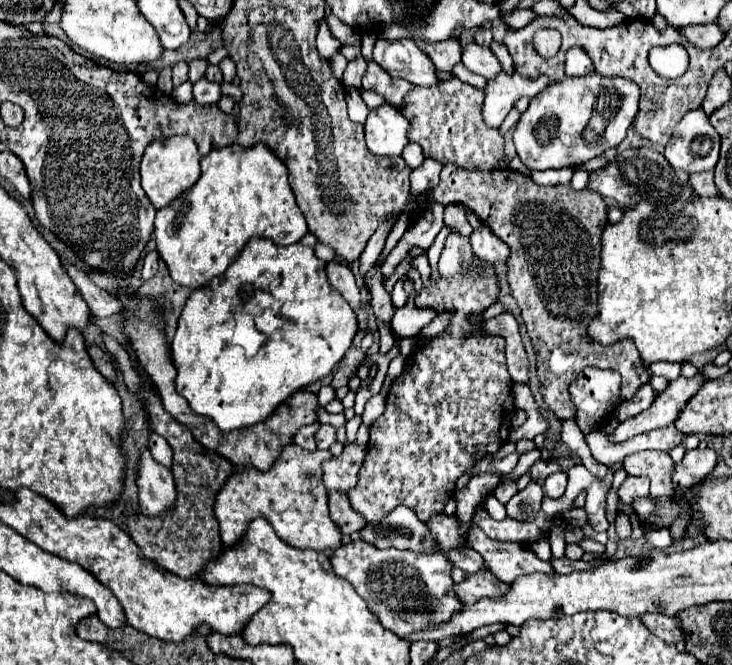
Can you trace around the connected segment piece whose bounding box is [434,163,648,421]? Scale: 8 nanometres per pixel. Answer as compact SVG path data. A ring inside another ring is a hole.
M446 163L440 175L440 183L434 189L434 201L442 205L458 203L474 211L480 217L480 221L488 225L492 233L496 233L512 249L506 261L508 283L512 289L512 297L518 301L522 309L522 319L528 327L528 335L536 349L538 379L542 383L540 391L544 395L544 401L550 405L550 409L558 419L562 421L574 419L576 407L570 401L568 387L584 367L618 371L622 375L620 399L632 399L640 389L640 385L648 383L648 373L632 341L626 339L610 347L604 347L594 343L586 333L588 323L596 315L596 305L598 305L596 275L600 271L600 235L604 225L608 225L606 203L596 191L590 191L590 189L574 191L570 185L552 185L552 187L536 185L530 179L530 175L522 175L512 169L496 169L492 173L480 173L480 171L460 169L458 165Z

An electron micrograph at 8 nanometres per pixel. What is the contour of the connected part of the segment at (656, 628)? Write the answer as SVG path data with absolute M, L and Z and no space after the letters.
M646 613L646 615L640 617L640 621L650 629L650 633L654 633L656 637L664 639L670 645L676 645L678 641L684 643L684 639L688 637L688 635L682 633L680 623L674 617L658 615L658 613Z

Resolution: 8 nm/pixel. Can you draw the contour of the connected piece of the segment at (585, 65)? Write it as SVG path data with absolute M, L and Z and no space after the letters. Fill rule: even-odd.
M572 47L566 53L566 75L570 77L584 77L590 75L594 71L592 59L588 57L588 53L584 53L584 49L580 47Z

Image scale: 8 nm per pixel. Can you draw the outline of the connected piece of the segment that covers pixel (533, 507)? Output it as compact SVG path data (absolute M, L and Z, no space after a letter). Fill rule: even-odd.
M530 483L524 491L518 491L506 503L508 517L518 519L518 521L532 521L532 517L536 517L536 511L540 511L542 497L544 497L542 487L538 483Z

